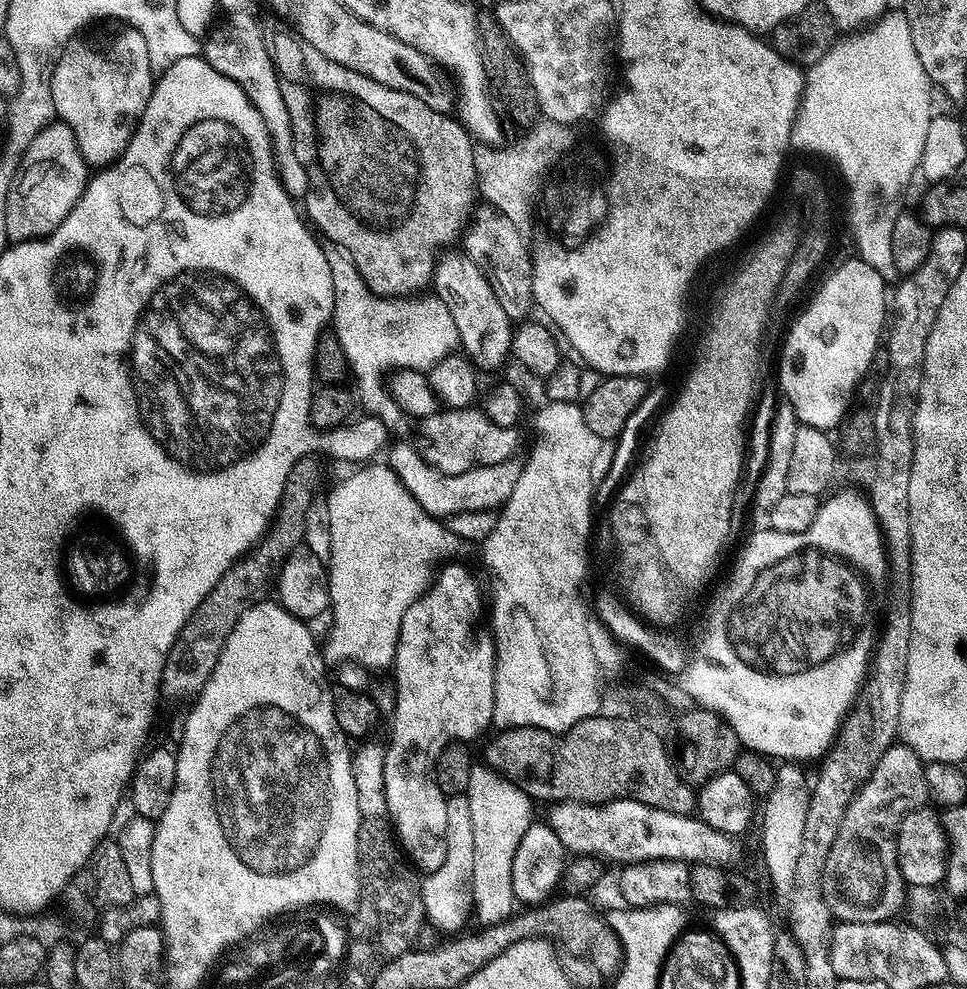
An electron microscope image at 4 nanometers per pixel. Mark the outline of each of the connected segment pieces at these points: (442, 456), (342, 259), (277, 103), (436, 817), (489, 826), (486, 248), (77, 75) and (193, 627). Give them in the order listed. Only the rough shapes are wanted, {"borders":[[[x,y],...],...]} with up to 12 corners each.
{"borders":[[[479,407],[419,421],[420,457],[447,476],[513,459],[513,429]],[[329,251],[330,324],[367,415],[397,415],[391,370],[427,370],[458,348],[432,294],[370,293],[347,255]],[[236,12],[203,59],[250,98],[272,139],[280,185],[308,195],[265,29]],[[447,563],[406,610],[383,749],[421,873],[448,849],[436,759],[494,714],[476,580]],[[473,763],[474,916],[514,912],[514,854],[534,801],[513,780]],[[493,205],[472,210],[463,251],[514,322],[533,309],[531,249]],[[73,38],[50,82],[89,166],[123,156],[152,97],[146,38]],[[294,462],[267,532],[178,634],[165,697],[199,696],[238,618],[269,599],[321,491]]]}

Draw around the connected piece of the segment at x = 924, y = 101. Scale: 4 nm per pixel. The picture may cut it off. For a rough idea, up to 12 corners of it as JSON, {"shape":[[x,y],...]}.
{"shape":[[888,10],[807,69],[793,149],[833,160],[859,259],[890,238],[934,85]]}

